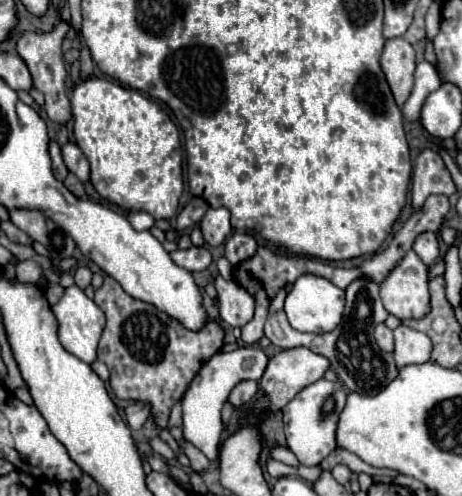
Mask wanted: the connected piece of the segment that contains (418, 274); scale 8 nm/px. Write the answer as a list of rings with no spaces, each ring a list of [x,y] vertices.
[[[411,250],[401,264],[381,282],[381,300],[389,314],[397,316],[399,320],[409,318],[425,318],[429,314],[429,282],[427,282],[429,268],[421,262],[421,258]]]

